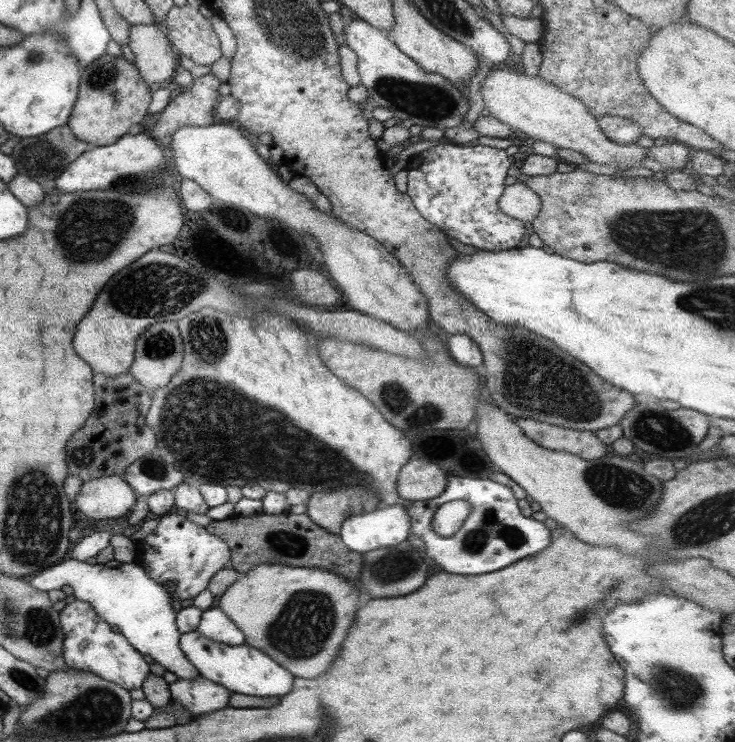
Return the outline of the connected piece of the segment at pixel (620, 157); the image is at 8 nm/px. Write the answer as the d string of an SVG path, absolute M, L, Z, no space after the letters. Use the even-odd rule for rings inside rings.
M491 67L481 83L480 95L488 114L499 122L523 132L529 138L547 142L555 146L554 148L569 148L579 152L588 162L618 166L615 175L625 175L628 167L639 166L640 160L648 156L647 147L635 143L618 145L607 140L598 127L597 119L589 114L583 103L561 92L553 84L541 80L537 75L527 76Z

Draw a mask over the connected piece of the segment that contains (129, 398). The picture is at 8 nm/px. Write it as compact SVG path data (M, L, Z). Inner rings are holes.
M128 371L109 378L101 373L92 373L92 387L95 402L89 420L85 420L85 424L73 432L65 446L67 470L82 483L91 478L122 476L123 470L134 460L154 451L157 442L155 434L143 422L152 391L140 385Z

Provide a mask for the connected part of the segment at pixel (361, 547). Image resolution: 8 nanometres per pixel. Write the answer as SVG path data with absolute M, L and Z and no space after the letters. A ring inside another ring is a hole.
M390 505L349 514L338 535L351 552L369 552L403 542L409 536L409 529L405 508Z

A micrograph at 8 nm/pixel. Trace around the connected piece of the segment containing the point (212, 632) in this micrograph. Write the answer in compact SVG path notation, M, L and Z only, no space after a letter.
M215 605L202 612L195 631L221 644L237 646L244 642L244 634L237 625Z

